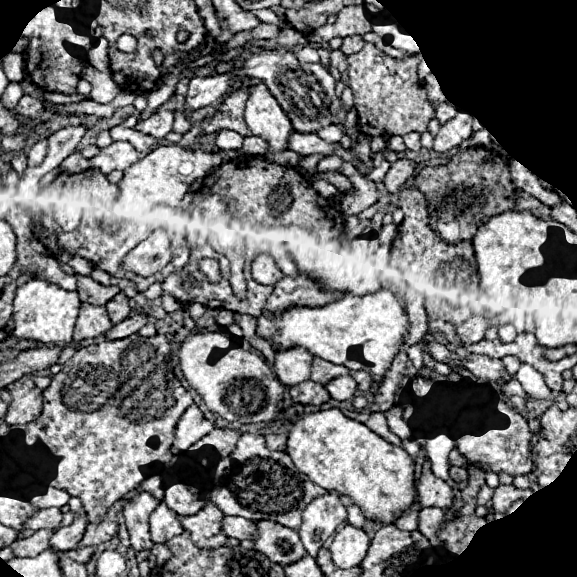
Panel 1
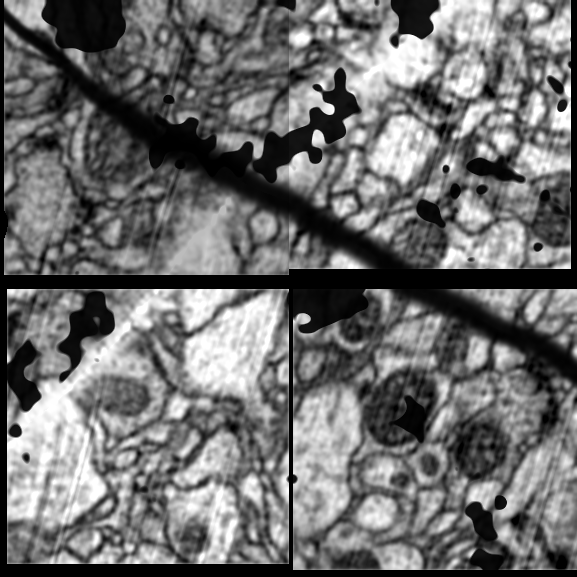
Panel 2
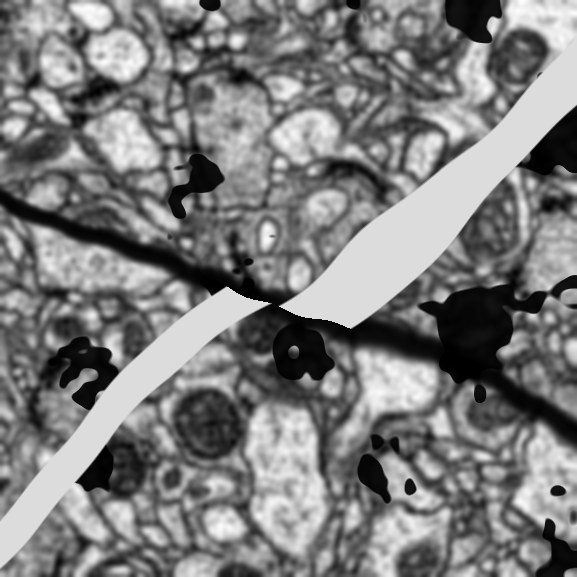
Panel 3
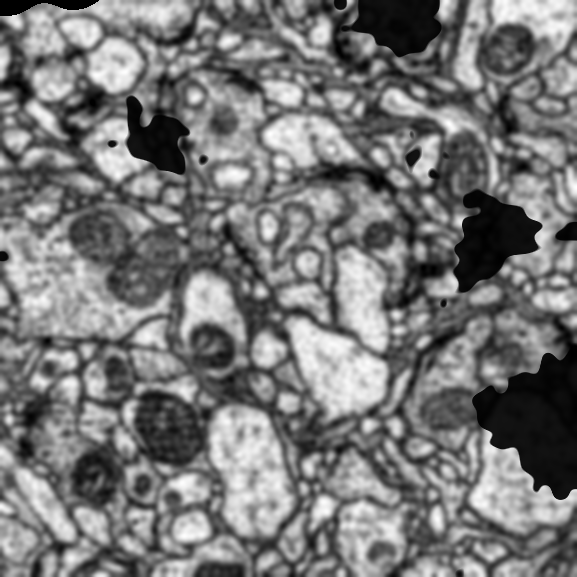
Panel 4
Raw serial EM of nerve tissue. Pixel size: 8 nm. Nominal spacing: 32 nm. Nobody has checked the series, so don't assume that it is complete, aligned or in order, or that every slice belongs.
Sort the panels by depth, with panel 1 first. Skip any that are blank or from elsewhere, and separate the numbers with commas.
1, 4, 2, 3

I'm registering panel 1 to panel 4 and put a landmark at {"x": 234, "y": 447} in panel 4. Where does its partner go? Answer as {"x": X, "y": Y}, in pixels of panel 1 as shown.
{"x": 329, "y": 457}

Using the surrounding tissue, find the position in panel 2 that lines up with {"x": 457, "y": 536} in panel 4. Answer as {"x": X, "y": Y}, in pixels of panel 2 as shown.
{"x": 117, "y": 525}

